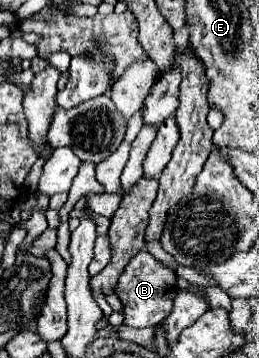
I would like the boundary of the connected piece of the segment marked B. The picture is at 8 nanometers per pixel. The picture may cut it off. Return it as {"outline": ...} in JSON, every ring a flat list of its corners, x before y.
{"outline":[[141,250,131,262,125,266,117,292,121,302,125,304,125,324,131,328,145,328,145,326,159,326,161,320,165,320,173,308,173,298,179,292,177,288,177,274,167,264,155,260,147,250]]}

